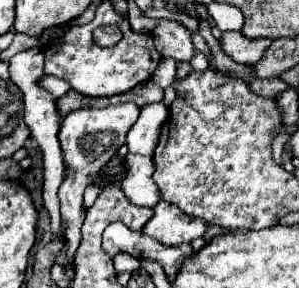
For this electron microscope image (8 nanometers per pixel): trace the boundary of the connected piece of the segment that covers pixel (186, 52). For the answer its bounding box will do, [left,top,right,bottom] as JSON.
[154,19,196,61]

